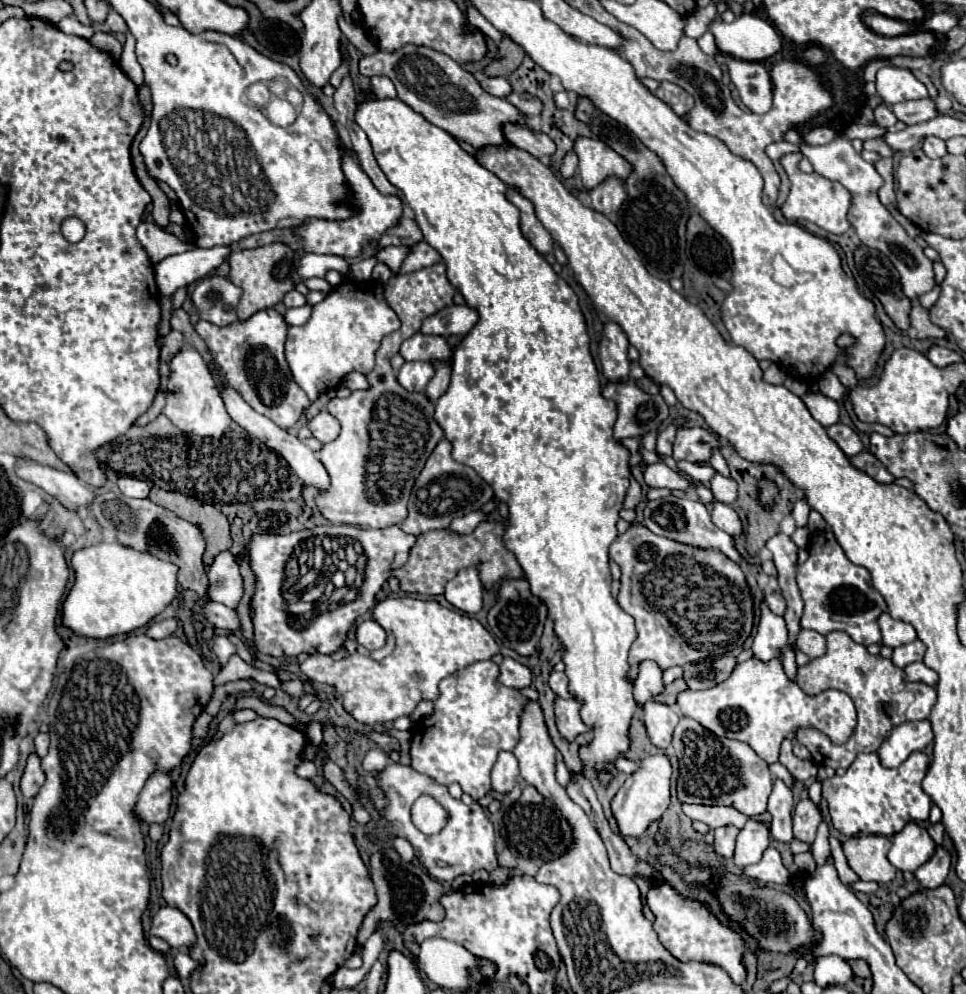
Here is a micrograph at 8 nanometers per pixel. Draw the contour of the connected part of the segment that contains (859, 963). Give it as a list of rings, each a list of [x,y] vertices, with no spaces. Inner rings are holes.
[[[845,960],[849,966],[851,966],[851,970],[853,970],[853,976],[857,976],[857,978],[871,978],[871,968],[867,968],[867,962],[865,960]]]

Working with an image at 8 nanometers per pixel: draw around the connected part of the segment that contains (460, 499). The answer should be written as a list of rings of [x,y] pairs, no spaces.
[[[443,438],[437,444],[437,448],[431,452],[425,468],[421,470],[419,478],[415,480],[415,486],[413,486],[411,498],[409,498],[409,516],[405,518],[401,528],[407,534],[415,534],[415,536],[429,532],[429,530],[449,528],[451,520],[481,508],[491,498],[493,498],[491,486],[473,468],[467,468],[465,464],[459,464],[457,460],[453,460],[451,444],[449,444],[449,440]]]

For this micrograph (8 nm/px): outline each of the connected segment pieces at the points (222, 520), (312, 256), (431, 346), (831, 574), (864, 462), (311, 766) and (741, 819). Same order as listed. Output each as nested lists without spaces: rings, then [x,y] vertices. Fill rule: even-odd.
[[[151,488],[149,498],[159,506],[175,512],[179,518],[201,526],[207,540],[207,558],[213,560],[219,552],[231,548],[229,520],[219,508],[213,508],[211,504],[183,496],[179,492],[167,492],[163,488]]]
[[[306,253],[301,258],[299,274],[303,280],[313,278],[313,276],[323,278],[327,270],[337,270],[337,272],[345,274],[349,270],[349,264],[341,256],[327,256],[327,254]]]
[[[417,332],[403,342],[401,356],[405,360],[435,362],[437,386],[435,386],[435,392],[429,392],[431,396],[435,396],[429,400],[435,402],[447,390],[447,384],[451,378],[451,344],[447,342],[447,338],[445,336],[427,336],[427,334]]]
[[[831,530],[819,532],[811,538],[809,558],[797,568],[797,586],[805,602],[801,628],[829,634],[833,630],[847,632],[857,644],[881,644],[881,630],[877,618],[887,610],[887,604],[879,592],[873,592],[869,584],[871,576],[863,566],[855,566],[837,544]]]
[[[859,452],[859,456],[849,458],[849,462],[851,462],[857,470],[869,474],[869,476],[871,476],[873,480],[877,480],[879,484],[891,484],[891,482],[895,480],[895,478],[885,470],[885,466],[883,466],[875,456],[871,456],[871,452]]]
[[[302,760],[296,769],[296,774],[302,778],[311,779],[318,774],[318,769],[312,761]]]
[[[683,804],[683,812],[691,818],[691,820],[701,820],[705,822],[711,830],[719,828],[719,826],[727,826],[733,824],[737,828],[743,828],[743,824],[747,822],[747,816],[743,816],[737,808],[731,806],[703,806],[703,804]]]

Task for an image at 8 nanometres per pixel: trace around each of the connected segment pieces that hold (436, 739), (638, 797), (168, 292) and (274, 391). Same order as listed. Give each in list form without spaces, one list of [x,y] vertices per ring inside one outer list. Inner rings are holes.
[[[491,660],[475,662],[439,684],[435,712],[415,724],[411,730],[411,766],[449,786],[457,782],[473,800],[483,798],[491,790],[491,768],[499,750],[513,750],[519,742],[519,712],[527,698],[517,690],[499,684],[499,666]]]
[[[647,756],[645,760],[641,760],[641,770],[627,776],[625,784],[611,800],[611,810],[617,820],[621,836],[635,840],[645,836],[647,828],[663,816],[669,802],[671,802],[671,764],[667,756]]]
[[[229,246],[215,248],[195,248],[183,254],[173,254],[155,264],[155,278],[161,296],[171,298],[179,288],[201,280],[203,276],[217,270],[225,256],[229,256]]]
[[[275,308],[259,310],[251,318],[235,320],[233,324],[223,328],[207,320],[199,320],[195,324],[195,332],[205,340],[219,368],[223,368],[227,384],[231,384],[231,388],[235,388],[255,412],[267,416],[279,428],[295,426],[305,408],[309,408],[311,404],[307,400],[307,394],[295,384],[285,360],[287,328],[289,324]]]

